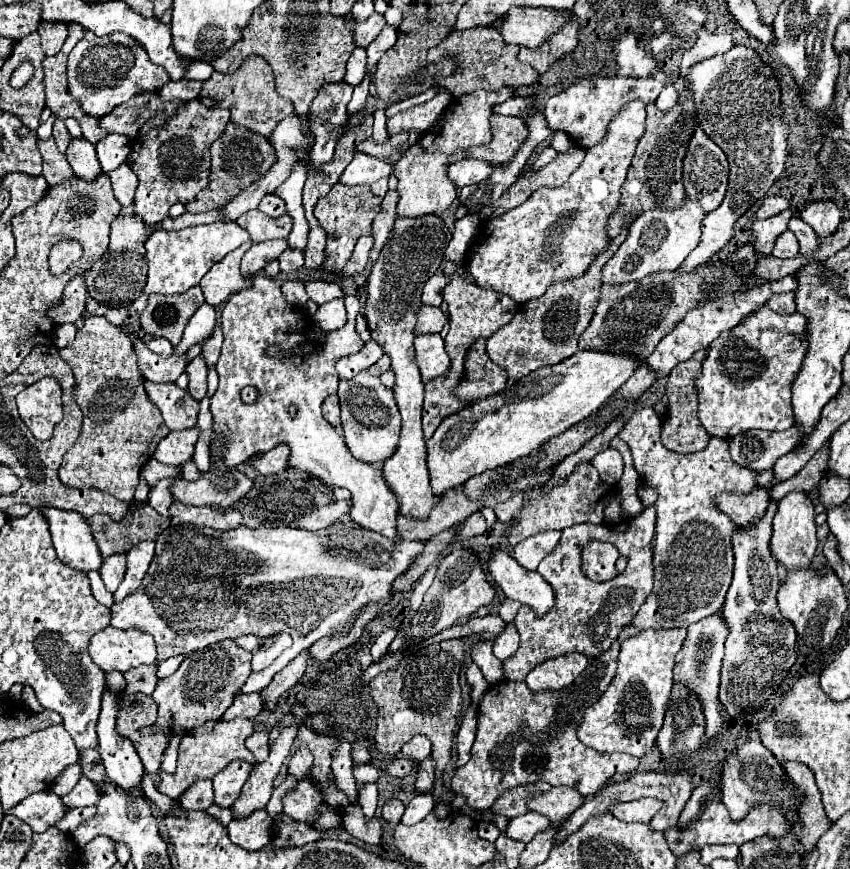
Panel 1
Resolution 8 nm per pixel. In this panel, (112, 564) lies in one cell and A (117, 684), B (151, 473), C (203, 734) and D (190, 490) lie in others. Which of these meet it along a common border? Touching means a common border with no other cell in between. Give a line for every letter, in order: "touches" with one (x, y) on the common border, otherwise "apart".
A: apart
B: apart
C: apart
D: apart

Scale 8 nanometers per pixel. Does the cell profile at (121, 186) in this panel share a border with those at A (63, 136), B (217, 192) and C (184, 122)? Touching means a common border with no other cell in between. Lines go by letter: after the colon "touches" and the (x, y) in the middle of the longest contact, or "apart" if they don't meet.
A: apart
B: apart
C: touches (137, 178)

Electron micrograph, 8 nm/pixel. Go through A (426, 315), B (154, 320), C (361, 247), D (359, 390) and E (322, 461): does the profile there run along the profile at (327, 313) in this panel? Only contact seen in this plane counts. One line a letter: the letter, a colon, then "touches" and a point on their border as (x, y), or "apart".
A: apart
B: apart
C: apart
D: apart
E: touches (346, 317)

